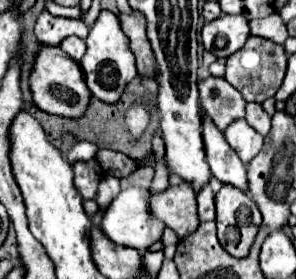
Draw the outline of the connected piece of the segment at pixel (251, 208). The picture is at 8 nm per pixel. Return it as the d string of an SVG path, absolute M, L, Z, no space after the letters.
M223 184L215 194L217 236L221 246L235 258L245 258L261 224L257 204L231 184Z

